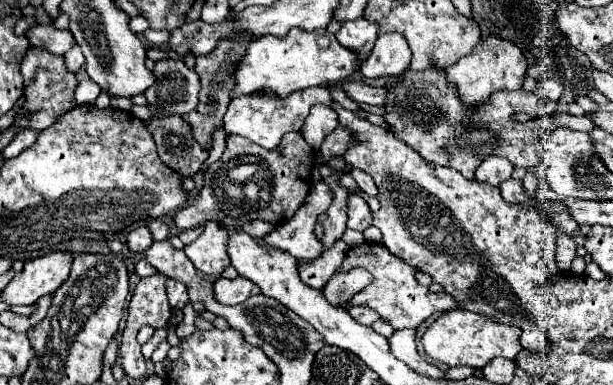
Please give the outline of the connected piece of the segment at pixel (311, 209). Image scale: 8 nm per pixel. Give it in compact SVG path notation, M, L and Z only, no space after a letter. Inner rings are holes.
M317 181L301 209L295 213L293 219L285 221L285 225L275 227L271 233L263 235L263 241L275 249L291 253L295 259L303 261L315 261L323 255L325 245L321 245L321 239L313 233L317 215L323 213L331 203L329 189L323 185L323 181Z

